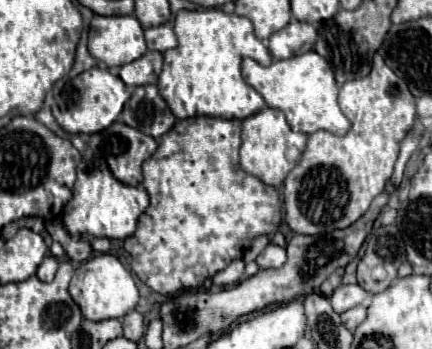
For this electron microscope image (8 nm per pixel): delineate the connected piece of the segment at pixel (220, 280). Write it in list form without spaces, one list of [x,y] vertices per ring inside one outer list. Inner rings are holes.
[[[234,260],[234,262],[230,262],[230,266],[226,266],[224,270],[220,270],[214,276],[214,284],[232,286],[242,278],[242,272],[244,272],[244,260]]]

